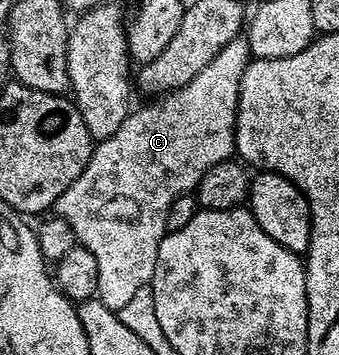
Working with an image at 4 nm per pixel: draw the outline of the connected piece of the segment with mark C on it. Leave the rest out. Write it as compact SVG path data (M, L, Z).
M236 38L222 48L218 55L188 84L182 85L174 91L169 91L163 97L149 102L152 103L149 107L144 107L141 111L134 112L133 115L125 114L120 120L118 133L114 133L114 137L110 137L109 139L99 140L93 146L90 161L86 165L86 169L82 169L78 181L74 181L74 185L70 185L62 193L62 197L58 197L54 208L55 214L59 218L65 219L70 225L70 229L74 229L77 244L90 249L90 253L94 253L94 261L98 261L98 289L96 290L96 294L112 311L119 313L134 298L134 293L138 293L138 289L151 284L155 261L158 258L159 243L162 242L168 231L166 213L170 209L170 205L174 205L174 201L178 196L195 192L196 186L200 184L202 177L206 173L206 169L210 169L214 165L233 158L236 150L236 110L238 109L238 97L240 96L240 86L242 85L242 73L246 73L249 62L250 50L247 38Z

